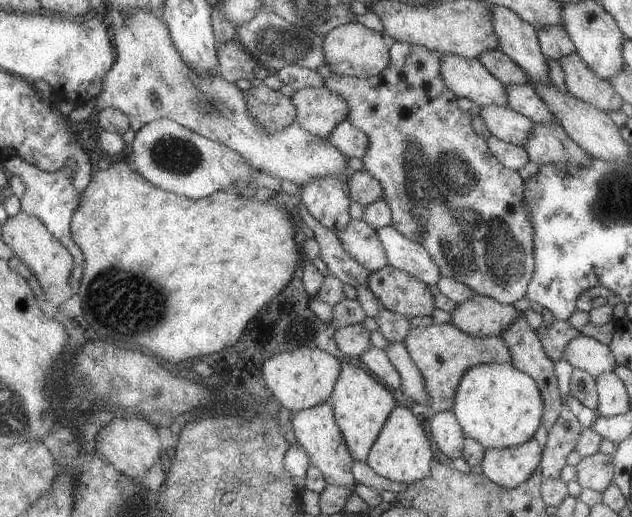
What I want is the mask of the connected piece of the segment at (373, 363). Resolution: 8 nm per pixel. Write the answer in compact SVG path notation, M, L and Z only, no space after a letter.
M372 346L368 352L364 352L361 361L378 379L392 389L402 390L403 377L392 363L385 349Z

